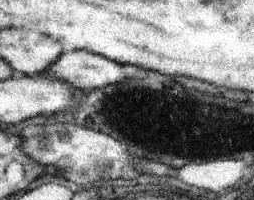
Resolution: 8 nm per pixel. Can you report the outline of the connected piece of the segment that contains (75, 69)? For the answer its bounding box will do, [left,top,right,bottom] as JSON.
[45,50,125,93]

